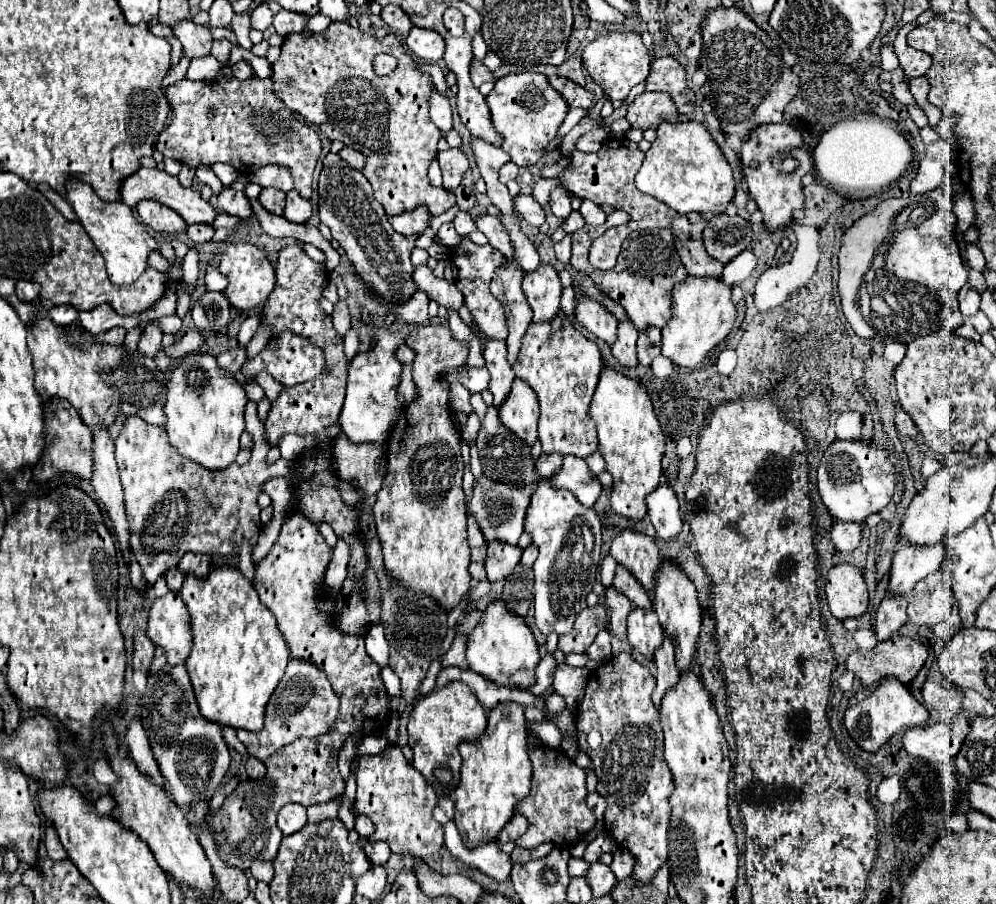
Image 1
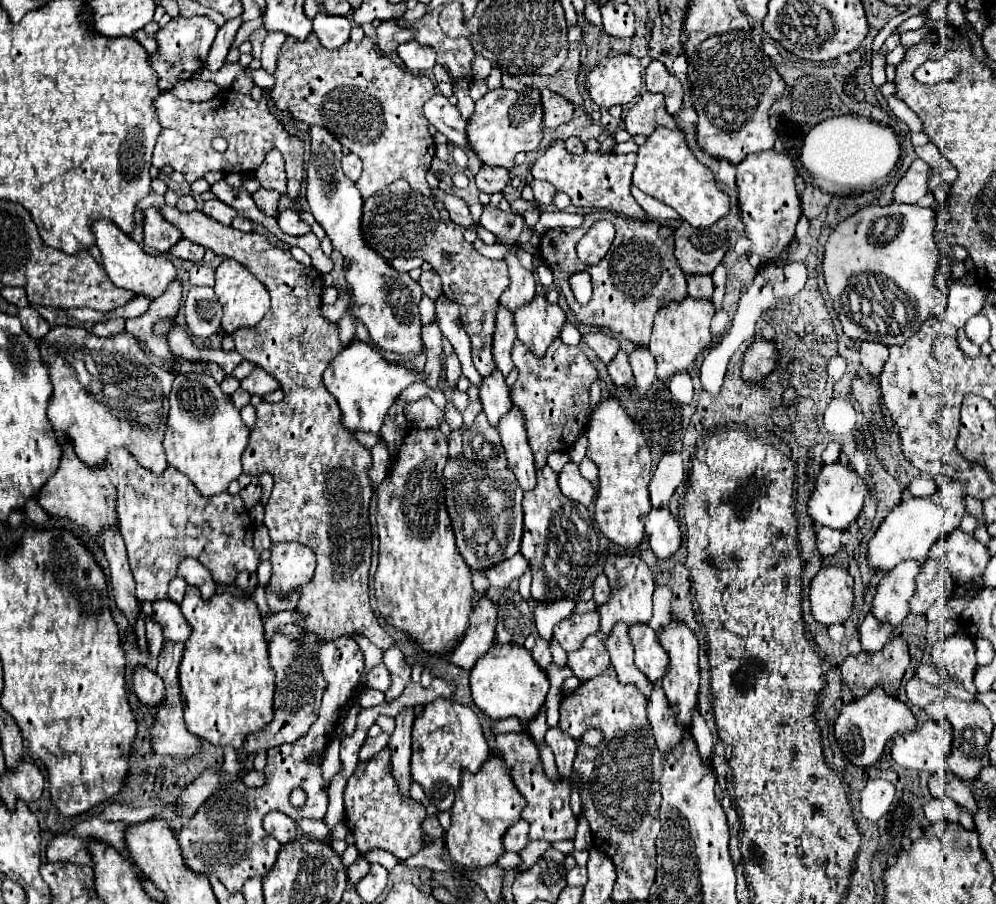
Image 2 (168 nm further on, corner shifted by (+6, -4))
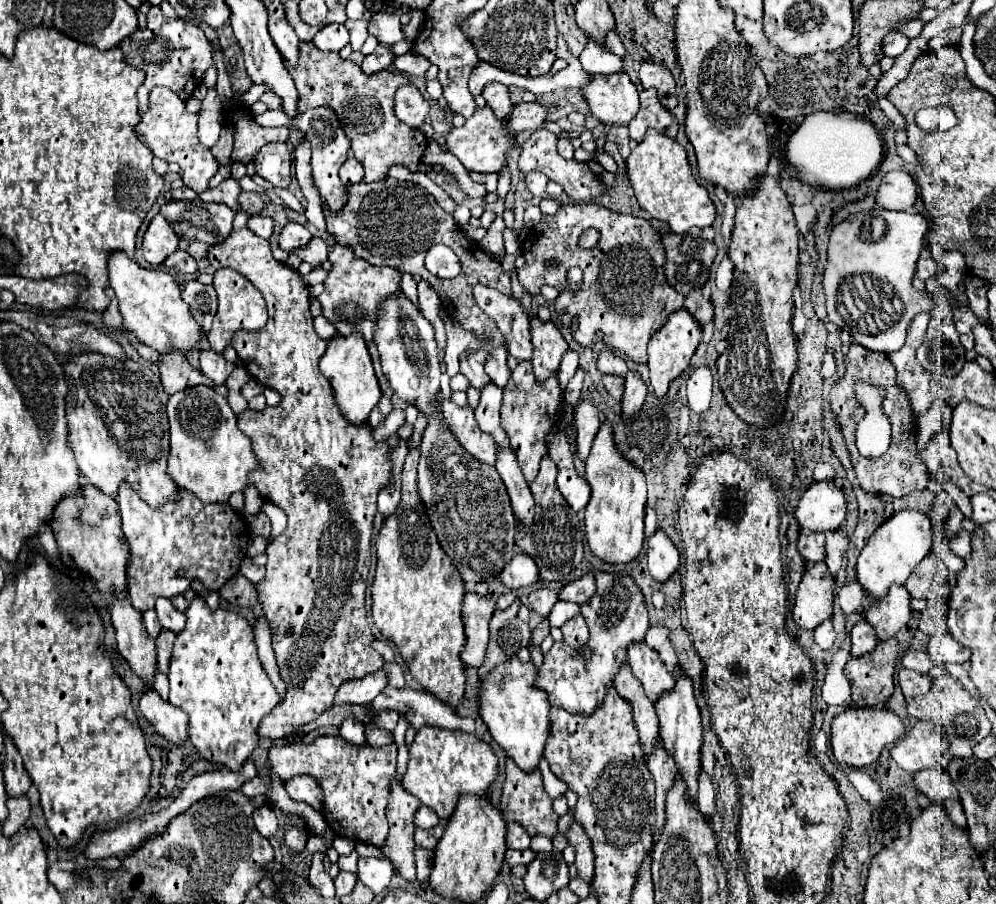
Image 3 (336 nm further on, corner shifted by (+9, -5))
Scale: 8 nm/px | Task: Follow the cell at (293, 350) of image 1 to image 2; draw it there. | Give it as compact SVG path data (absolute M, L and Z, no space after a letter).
M256 367L250 377L242 379L242 389L246 389L252 395L260 395L260 397L266 393L272 393L278 387L280 387L278 381L272 375L268 375L266 371L262 371L260 367Z

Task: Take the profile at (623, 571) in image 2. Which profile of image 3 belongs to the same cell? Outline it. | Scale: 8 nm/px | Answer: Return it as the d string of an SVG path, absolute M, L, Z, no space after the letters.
M599 572L595 576L595 584L595 596L587 604L581 604L583 618L587 620L591 632L587 642L587 646L593 650L591 664L583 664L583 660L575 656L575 650L555 642L551 652L545 654L545 662L535 680L535 686L549 694L549 702L553 706L565 708L571 714L591 714L603 702L607 686L611 686L615 672L627 658L629 642L641 642L649 628L645 596L629 574Z

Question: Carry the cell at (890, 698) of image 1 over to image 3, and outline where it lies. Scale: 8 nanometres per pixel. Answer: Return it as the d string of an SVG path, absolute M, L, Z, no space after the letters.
M847 708L831 722L831 746L839 764L863 768L875 762L885 746L893 746L905 734L901 718L889 708Z

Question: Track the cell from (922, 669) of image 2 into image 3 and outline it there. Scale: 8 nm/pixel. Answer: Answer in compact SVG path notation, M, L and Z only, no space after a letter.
M907 650L901 658L901 664L909 670L915 670L919 674L929 674L931 668L935 666L935 662L927 656L927 652L919 652L919 650Z

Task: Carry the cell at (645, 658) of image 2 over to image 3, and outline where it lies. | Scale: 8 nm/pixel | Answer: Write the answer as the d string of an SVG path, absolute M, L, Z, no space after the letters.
M631 642L627 660L631 664L633 674L645 688L645 694L655 702L665 690L671 690L675 678L665 668L657 650L649 648L645 642Z

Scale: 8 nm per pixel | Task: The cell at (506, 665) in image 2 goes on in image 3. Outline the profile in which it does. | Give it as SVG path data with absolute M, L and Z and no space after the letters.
M511 656L507 662L491 670L481 678L477 700L479 700L479 716L487 724L493 740L507 752L507 756L525 772L537 768L543 756L543 744L547 740L549 730L549 702L547 692L535 686L537 668L535 664L521 662L517 656Z

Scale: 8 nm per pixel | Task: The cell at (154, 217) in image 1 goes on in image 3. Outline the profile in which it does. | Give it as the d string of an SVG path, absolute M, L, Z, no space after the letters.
M157 214L151 220L151 224L149 224L149 228L143 236L143 256L145 256L145 260L153 266L161 266L163 260L171 252L175 252L175 248L179 248L177 234L173 232L171 224L161 214Z

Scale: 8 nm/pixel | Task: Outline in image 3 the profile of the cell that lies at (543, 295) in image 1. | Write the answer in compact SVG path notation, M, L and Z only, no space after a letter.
M531 316L531 344L533 372L537 380L547 380L559 370L559 362L563 352L567 350L567 342L555 322L543 322L537 316Z

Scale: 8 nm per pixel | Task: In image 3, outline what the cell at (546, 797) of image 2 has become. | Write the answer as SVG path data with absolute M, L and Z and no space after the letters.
M507 758L505 762L505 784L503 784L503 794L501 794L501 808L503 814L509 822L519 822L525 826L525 830L529 832L529 836L549 836L551 840L557 834L557 820L559 816L555 814L553 806L551 806L551 798L543 788L543 778L539 770L533 772L523 772L519 766L515 766L515 762L511 758Z

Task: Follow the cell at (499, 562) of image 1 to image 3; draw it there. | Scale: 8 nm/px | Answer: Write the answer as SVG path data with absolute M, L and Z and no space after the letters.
M517 554L499 574L499 580L503 586L511 588L511 590L519 590L525 588L533 582L539 580L539 570L537 564L531 560L531 556L527 554Z

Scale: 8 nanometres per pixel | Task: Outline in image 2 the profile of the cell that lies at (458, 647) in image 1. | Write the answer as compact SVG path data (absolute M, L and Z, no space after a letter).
M482 597L472 611L484 611L484 617L470 617L470 625L468 631L462 639L462 643L456 645L454 653L450 655L450 661L466 671L470 671L474 667L474 663L486 655L484 651L492 647L494 637L496 637L496 613L498 607L496 603L492 603L490 599Z

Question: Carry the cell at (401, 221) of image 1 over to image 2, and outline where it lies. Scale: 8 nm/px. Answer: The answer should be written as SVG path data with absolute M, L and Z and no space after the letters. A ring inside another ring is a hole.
M402 179L390 183L390 187L384 187L382 191L378 191L378 195L372 195L370 199L364 201L364 207L362 207L362 235L366 239L366 245L370 245L374 251L378 251L378 255L382 255L384 259L422 257L424 261L428 261L432 265L432 269L442 279L442 293L448 299L452 299L454 303L458 303L458 307L460 307L462 325L464 325L464 329L466 329L466 333L470 335L470 341L472 341L474 367L482 377L488 377L496 369L490 349L492 349L492 333L494 333L496 313L498 313L498 299L500 299L502 291L510 285L506 261L494 261L494 259L482 257L474 249L472 243L464 241L464 227L458 227L458 223L454 223L454 221L444 221L440 217L438 207L434 205L434 201L430 197L424 197L422 193L414 191ZM444 253L448 253L450 259L446 259Z

